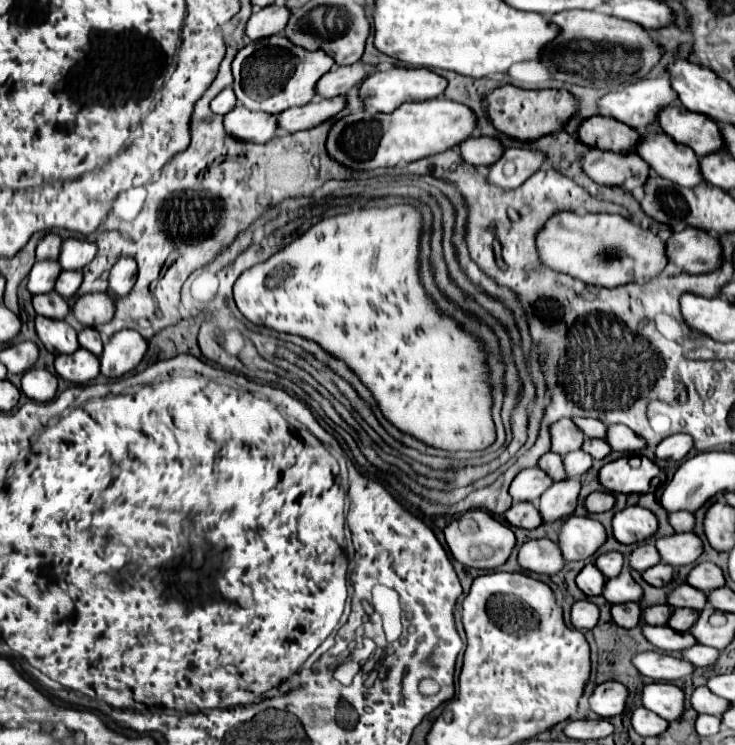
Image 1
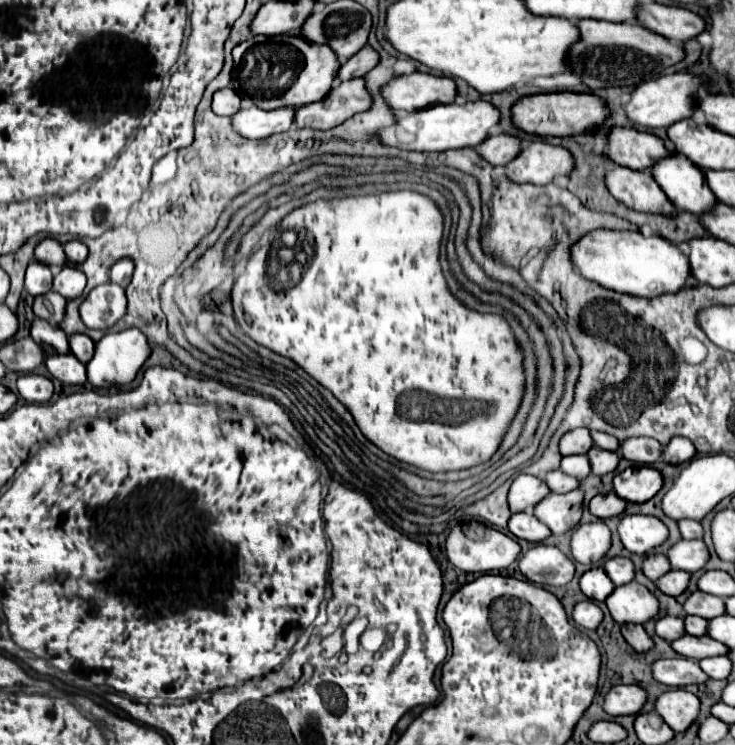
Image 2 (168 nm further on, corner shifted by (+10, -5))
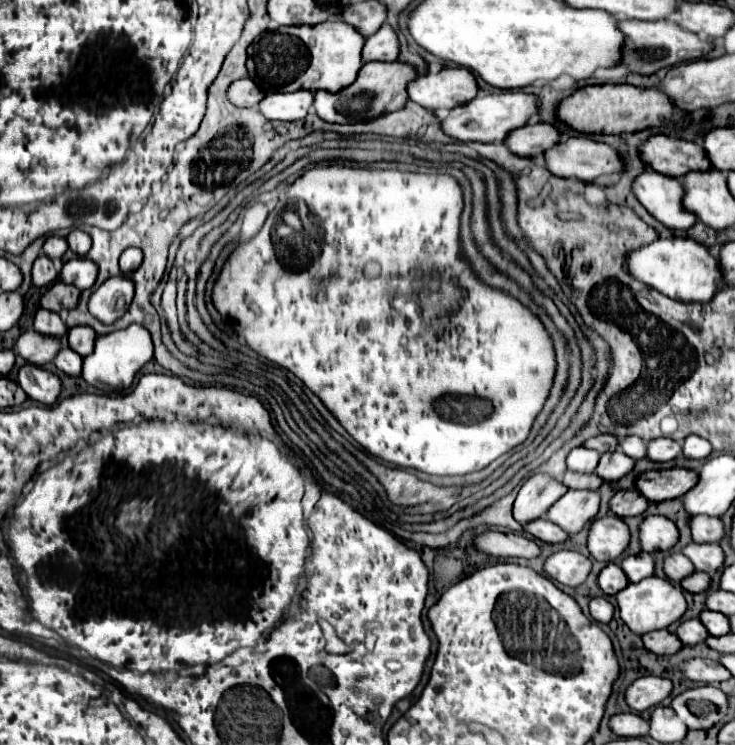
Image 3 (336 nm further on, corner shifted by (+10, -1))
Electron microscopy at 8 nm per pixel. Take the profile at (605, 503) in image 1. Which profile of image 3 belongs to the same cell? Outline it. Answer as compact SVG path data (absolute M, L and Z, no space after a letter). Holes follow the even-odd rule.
M635 489L631 491L615 491L615 495L609 499L609 509L617 517L629 517L629 515L641 515L647 509L649 501Z

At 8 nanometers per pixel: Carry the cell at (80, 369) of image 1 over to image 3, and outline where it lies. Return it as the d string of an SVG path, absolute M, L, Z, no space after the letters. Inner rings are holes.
M63 347L63 349L59 349L59 353L57 353L57 357L55 357L55 365L57 365L57 369L63 371L63 373L73 375L73 377L79 377L79 375L81 375L83 357L77 355L73 349Z

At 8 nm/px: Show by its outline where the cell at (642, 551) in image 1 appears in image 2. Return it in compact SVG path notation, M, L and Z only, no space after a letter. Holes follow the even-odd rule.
M647 555L643 561L643 571L651 581L657 581L671 571L671 563L667 555Z

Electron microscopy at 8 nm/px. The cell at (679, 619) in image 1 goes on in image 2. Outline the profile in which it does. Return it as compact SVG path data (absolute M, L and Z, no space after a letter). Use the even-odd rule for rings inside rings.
M693 615L685 617L685 629L689 635L707 635L707 625L709 625L707 619L693 617Z

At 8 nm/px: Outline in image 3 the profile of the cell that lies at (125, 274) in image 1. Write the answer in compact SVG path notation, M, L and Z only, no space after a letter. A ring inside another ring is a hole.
M135 247L125 249L123 255L121 255L121 259L119 259L121 273L123 273L123 275L131 275L131 273L141 265L141 261L143 261L143 253L141 253L141 249L135 249Z

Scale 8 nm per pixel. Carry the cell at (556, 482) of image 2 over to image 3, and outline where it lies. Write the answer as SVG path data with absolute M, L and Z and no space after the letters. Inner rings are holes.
M565 471L561 481L569 489L597 489L603 483L595 473L585 475L585 473L573 473L573 471Z

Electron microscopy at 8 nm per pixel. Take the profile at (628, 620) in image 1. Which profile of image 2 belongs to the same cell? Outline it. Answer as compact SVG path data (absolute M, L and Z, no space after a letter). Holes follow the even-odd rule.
M621 625L621 633L627 639L627 643L639 653L649 651L653 647L653 639L647 635L643 625Z

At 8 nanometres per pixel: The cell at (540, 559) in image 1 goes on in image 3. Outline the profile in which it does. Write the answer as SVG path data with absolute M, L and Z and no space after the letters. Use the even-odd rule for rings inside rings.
M563 549L549 555L543 569L557 583L567 585L567 587L577 587L587 579L591 571L591 559L577 551Z

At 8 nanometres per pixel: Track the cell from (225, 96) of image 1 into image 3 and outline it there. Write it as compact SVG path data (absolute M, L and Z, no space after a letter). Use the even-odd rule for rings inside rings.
M237 79L227 89L227 99L235 107L257 107L257 103L265 95L259 91L259 87L253 83L253 79Z

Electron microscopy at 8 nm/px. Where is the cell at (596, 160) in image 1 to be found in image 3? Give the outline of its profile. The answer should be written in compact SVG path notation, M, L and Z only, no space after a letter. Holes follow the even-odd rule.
M643 171L635 177L631 189L637 201L669 229L689 229L695 223L695 215L685 211L681 203L683 189L675 177Z

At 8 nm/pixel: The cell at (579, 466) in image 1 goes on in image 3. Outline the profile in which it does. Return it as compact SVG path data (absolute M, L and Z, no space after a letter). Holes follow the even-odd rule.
M577 447L567 455L567 467L571 471L577 471L577 473L593 473L597 463L599 463L599 457L601 455L597 451L591 451L591 449L585 449L585 447Z

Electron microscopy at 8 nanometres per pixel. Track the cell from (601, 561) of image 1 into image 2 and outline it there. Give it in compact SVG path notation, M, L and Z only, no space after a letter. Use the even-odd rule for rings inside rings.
M613 557L605 563L605 571L615 585L627 585L635 579L635 565L627 557Z

